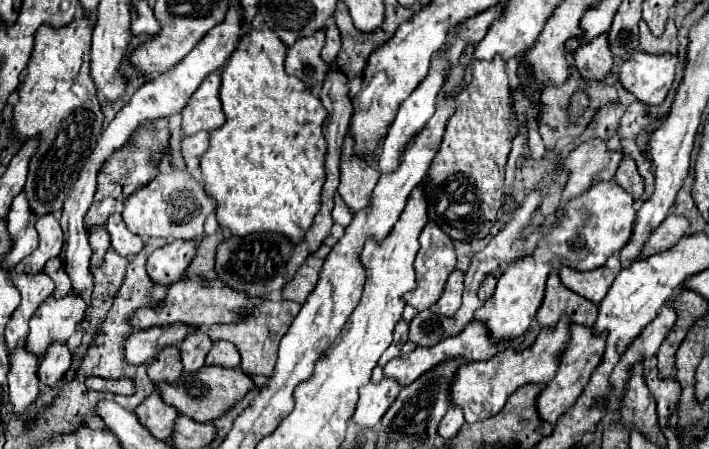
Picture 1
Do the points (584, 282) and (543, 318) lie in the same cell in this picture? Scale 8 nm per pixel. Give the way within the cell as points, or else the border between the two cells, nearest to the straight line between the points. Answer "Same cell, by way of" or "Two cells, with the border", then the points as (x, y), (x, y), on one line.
Two cells, with the border (558, 269), (561, 283), (565, 287), (598, 306)

